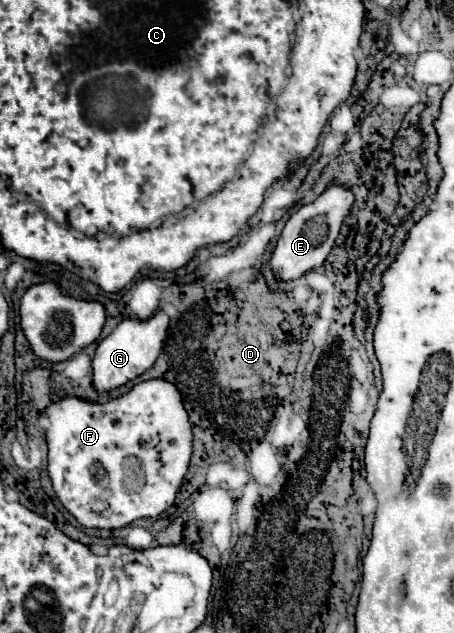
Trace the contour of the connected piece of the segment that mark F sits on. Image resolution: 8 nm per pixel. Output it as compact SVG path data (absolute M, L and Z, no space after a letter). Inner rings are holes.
M148 379L136 383L126 395L108 403L92 403L88 399L68 395L50 403L40 411L50 421L46 429L48 443L48 475L60 503L90 529L120 529L140 517L158 517L176 499L192 457L192 423L184 409L184 397L176 385L166 379Z

